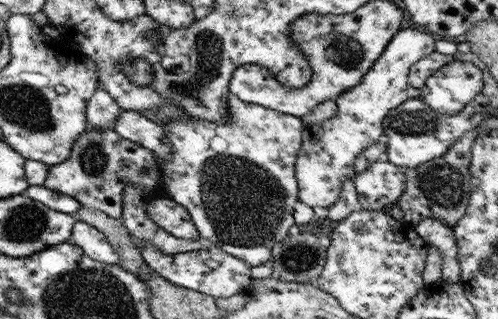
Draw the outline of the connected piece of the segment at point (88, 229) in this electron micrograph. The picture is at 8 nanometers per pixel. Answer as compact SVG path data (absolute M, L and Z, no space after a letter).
M79 219L75 221L73 237L70 240L78 244L91 259L99 260L101 263L121 265L121 259L115 248L107 241L105 234L95 228L93 224Z

